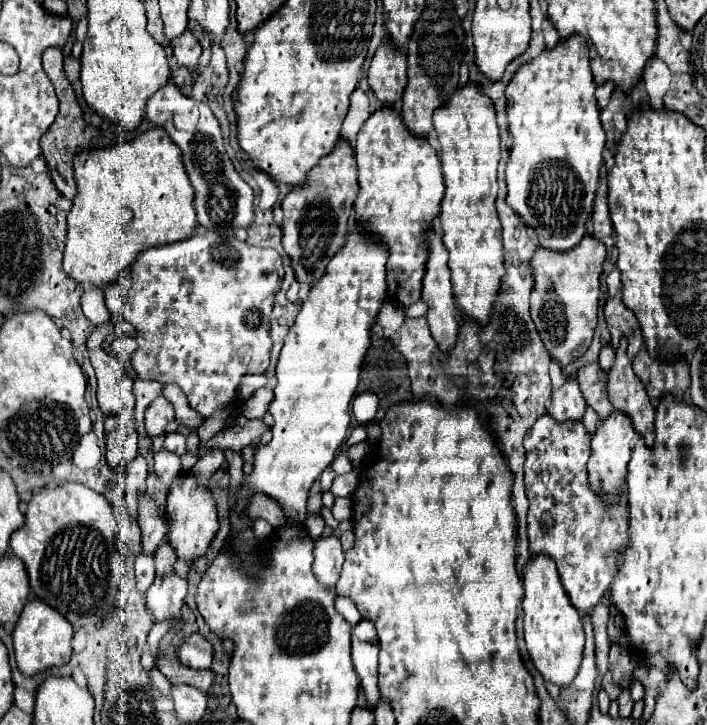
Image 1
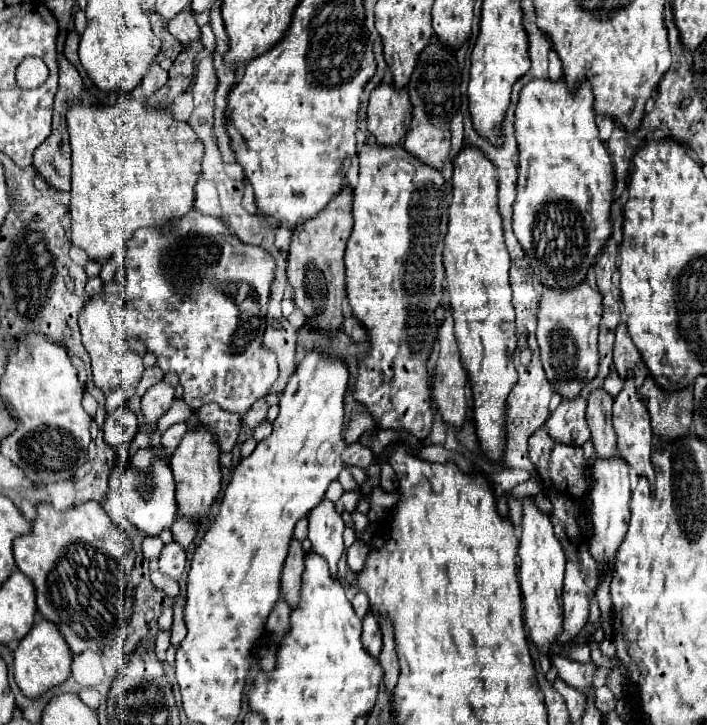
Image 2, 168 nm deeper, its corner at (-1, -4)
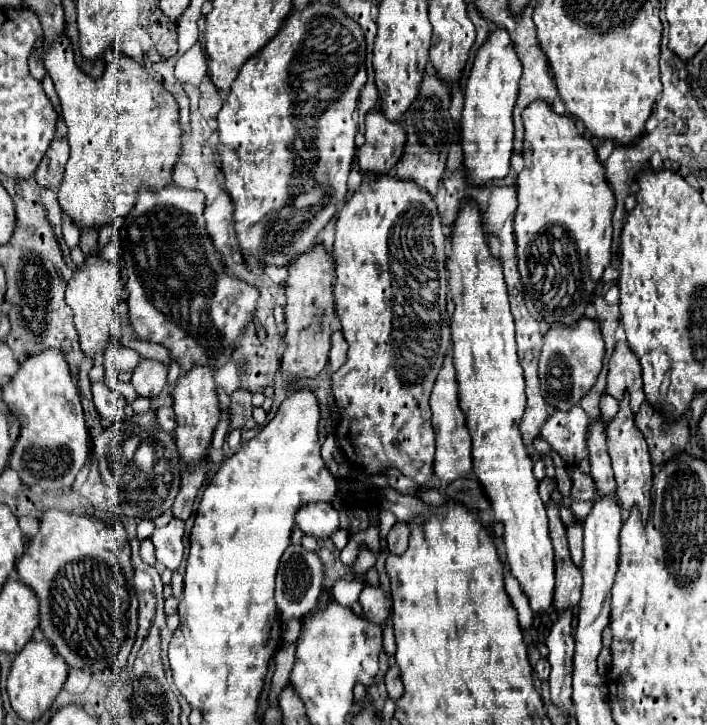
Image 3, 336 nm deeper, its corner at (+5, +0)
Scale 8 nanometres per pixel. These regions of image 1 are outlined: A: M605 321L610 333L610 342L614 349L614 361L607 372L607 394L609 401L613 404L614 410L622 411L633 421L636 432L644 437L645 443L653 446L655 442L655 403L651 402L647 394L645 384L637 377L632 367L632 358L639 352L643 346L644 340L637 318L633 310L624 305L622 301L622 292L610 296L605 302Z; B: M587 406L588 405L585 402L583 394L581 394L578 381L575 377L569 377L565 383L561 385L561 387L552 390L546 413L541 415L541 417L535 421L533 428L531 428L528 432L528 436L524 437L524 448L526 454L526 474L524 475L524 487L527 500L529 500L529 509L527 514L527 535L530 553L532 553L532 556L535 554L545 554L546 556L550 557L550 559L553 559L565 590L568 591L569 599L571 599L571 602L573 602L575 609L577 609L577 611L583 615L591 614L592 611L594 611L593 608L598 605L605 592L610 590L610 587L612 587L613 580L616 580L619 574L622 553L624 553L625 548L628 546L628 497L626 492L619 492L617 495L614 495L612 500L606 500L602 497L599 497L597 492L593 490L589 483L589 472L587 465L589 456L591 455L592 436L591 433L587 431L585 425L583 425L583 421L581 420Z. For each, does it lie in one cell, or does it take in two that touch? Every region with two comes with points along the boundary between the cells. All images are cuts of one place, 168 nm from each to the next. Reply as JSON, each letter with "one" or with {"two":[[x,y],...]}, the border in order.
{"A":{"two":[[615,350],[620,338],[623,336],[627,342],[627,355],[631,358]]},"B":{"two":[[546,412],[560,421],[580,420]]}}

